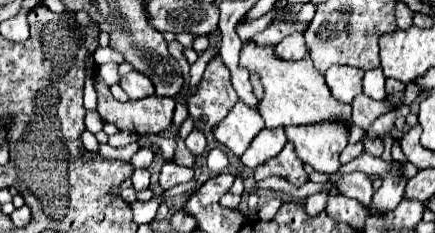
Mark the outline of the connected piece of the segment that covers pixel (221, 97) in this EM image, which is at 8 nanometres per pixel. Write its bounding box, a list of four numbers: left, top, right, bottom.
[178,56,238,132]

